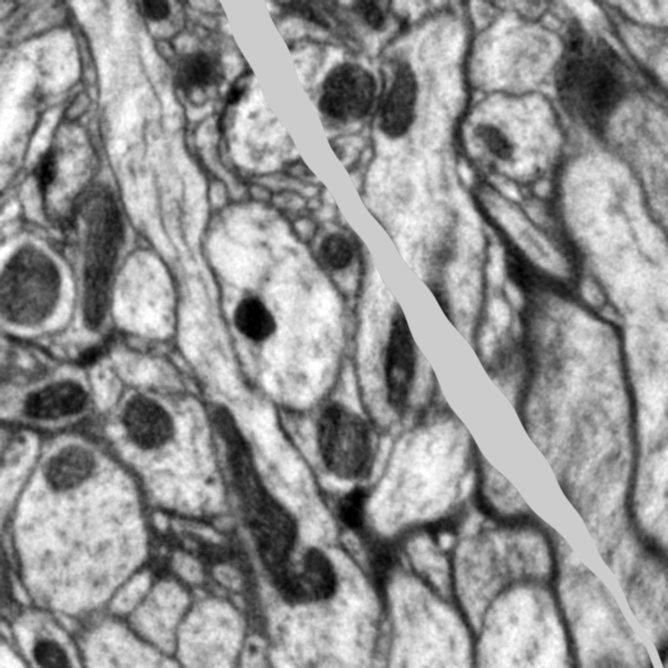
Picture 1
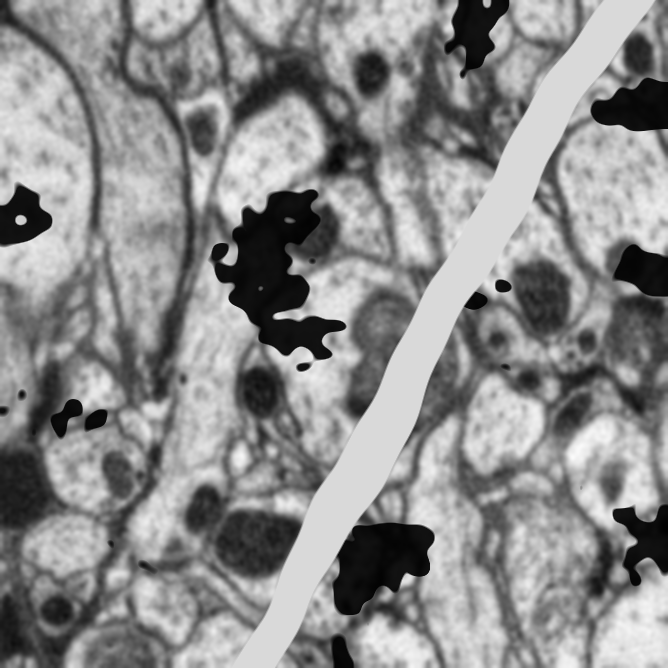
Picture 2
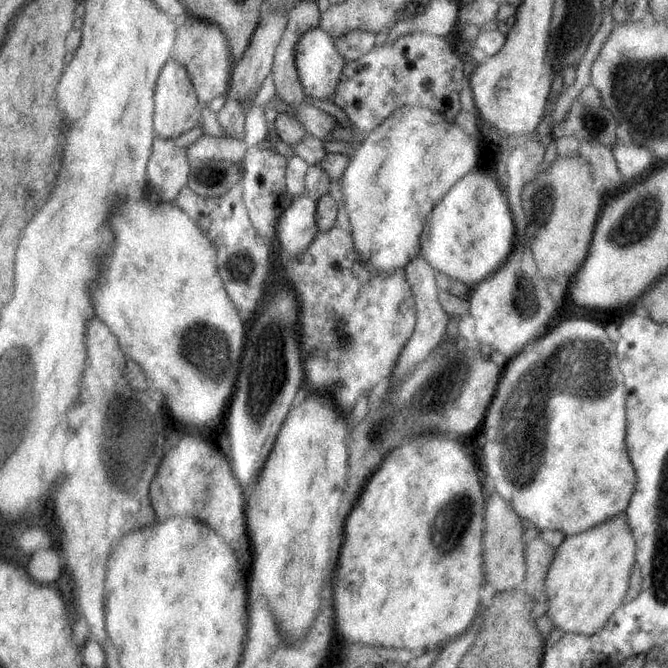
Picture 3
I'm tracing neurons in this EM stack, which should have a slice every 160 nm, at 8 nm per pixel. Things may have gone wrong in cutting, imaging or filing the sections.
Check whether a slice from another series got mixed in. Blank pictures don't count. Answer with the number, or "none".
none

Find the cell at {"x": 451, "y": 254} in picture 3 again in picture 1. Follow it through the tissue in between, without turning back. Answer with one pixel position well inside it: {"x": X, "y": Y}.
{"x": 143, "y": 300}

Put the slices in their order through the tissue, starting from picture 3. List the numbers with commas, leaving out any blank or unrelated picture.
3, 1, 2

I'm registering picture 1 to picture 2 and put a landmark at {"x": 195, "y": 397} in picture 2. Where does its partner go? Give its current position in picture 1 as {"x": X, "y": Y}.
{"x": 434, "y": 217}

